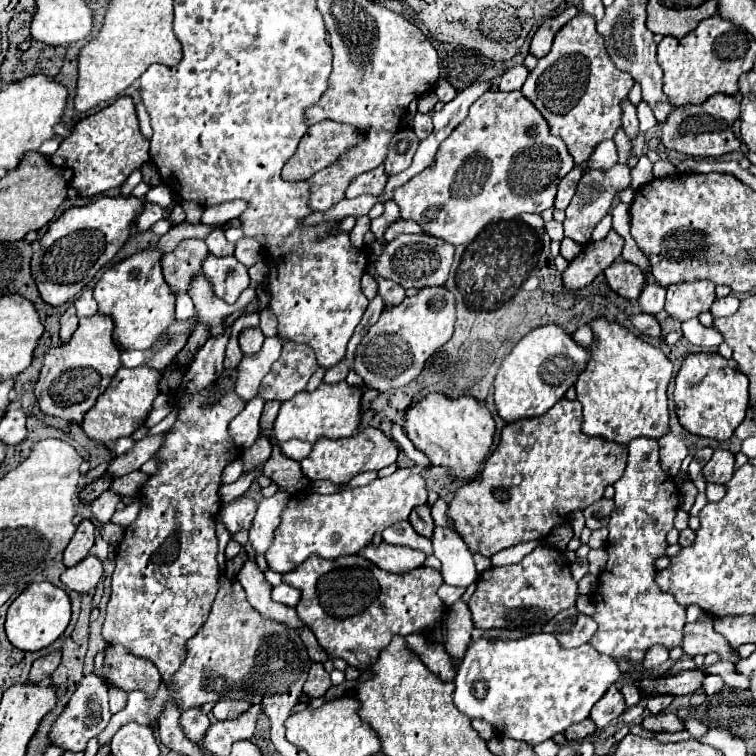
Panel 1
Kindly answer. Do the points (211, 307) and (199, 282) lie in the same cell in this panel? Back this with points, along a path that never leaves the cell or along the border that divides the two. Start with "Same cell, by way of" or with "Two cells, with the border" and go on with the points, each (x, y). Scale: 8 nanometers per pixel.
Same cell, by way of (200, 296)

